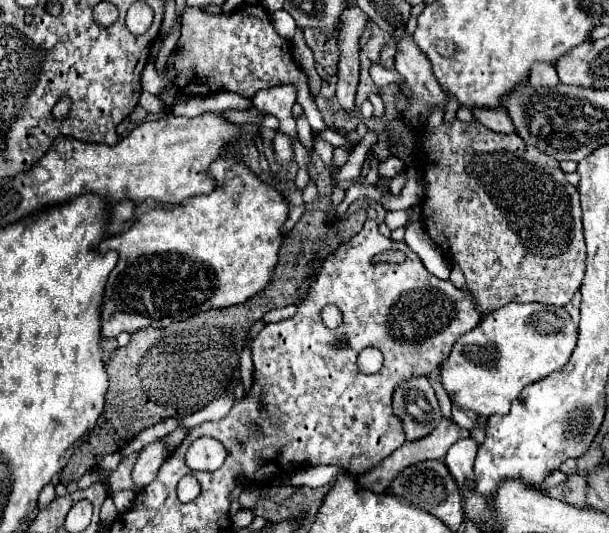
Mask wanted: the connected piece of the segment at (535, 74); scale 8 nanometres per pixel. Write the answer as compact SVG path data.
M540 63L540 65L534 65L534 67L532 67L530 83L532 83L532 87L536 87L538 91L540 91L540 89L546 89L546 91L548 91L548 89L556 87L556 83L560 83L560 81L558 81L558 75L556 75L556 69L554 69L554 67Z

